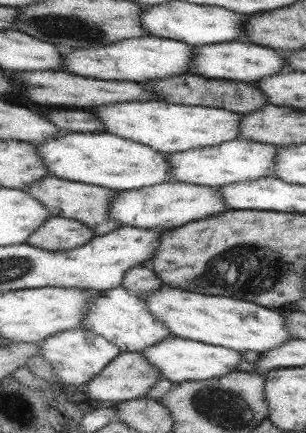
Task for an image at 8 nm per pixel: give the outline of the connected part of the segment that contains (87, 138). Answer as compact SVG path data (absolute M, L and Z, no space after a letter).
M64 132L36 144L38 156L44 160L52 175L80 184L109 188L115 192L129 191L170 181L167 154L156 152L114 133Z

